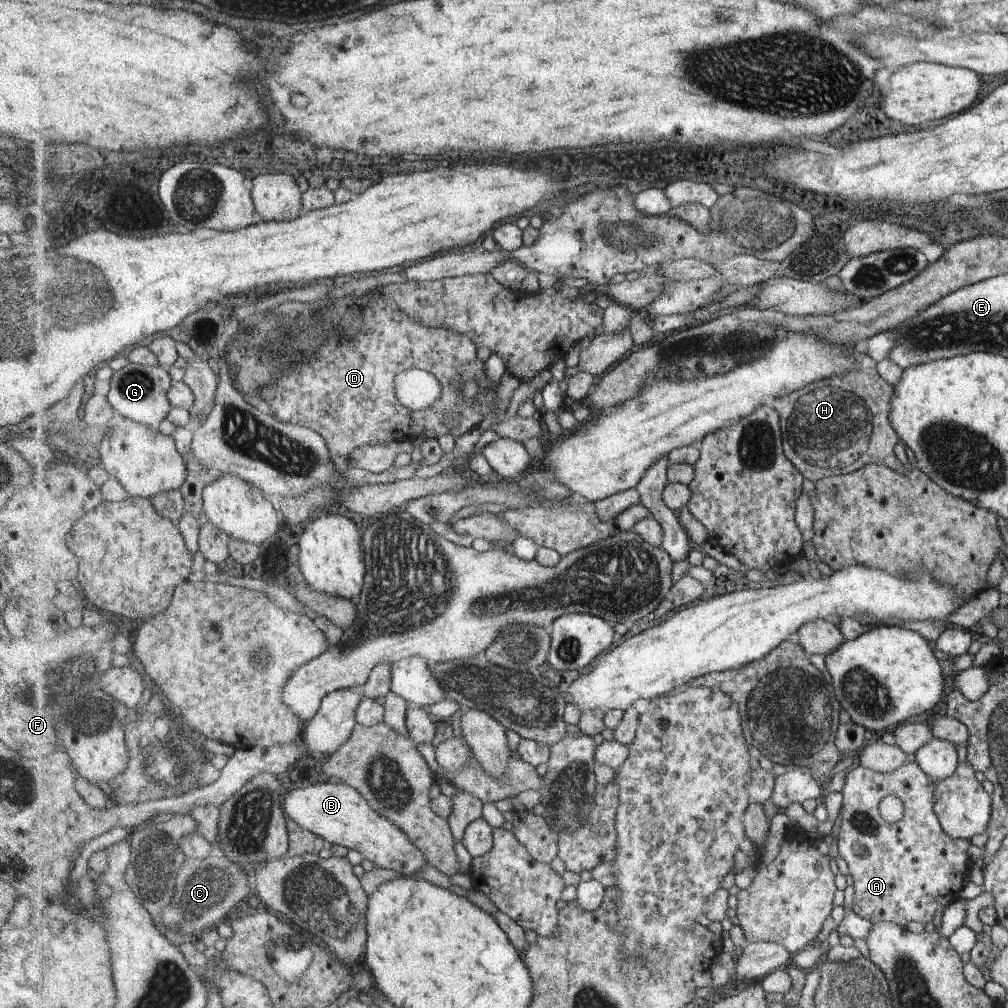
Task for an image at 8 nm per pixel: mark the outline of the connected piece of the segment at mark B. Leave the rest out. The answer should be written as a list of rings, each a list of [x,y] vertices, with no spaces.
[[[326,781],[292,790],[286,796],[284,809],[289,820],[323,837],[327,844],[356,849],[364,858],[382,869],[391,869],[413,877],[427,864],[432,865],[426,854],[397,823],[387,815],[376,812],[359,790],[350,784]]]

